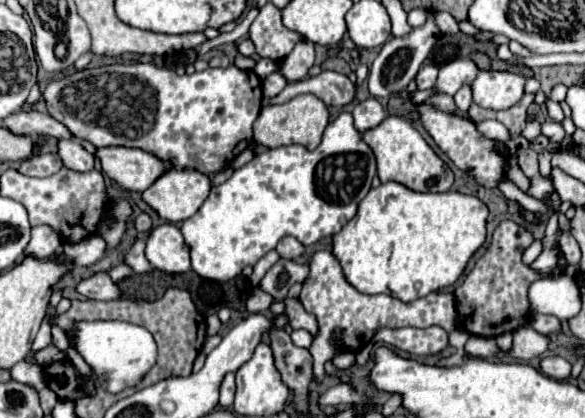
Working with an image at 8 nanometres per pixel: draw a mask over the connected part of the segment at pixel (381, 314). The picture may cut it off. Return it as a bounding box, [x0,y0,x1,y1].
[300,250,456,378]

